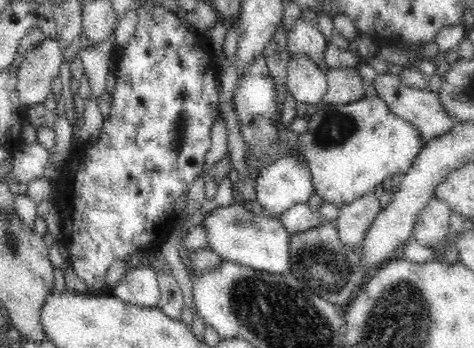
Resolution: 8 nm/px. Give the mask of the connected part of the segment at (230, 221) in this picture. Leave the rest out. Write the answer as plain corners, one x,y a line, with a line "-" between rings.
233,203
206,213
202,222
207,247
218,254
222,261
271,274
290,272
290,236
280,219
256,214
242,204

